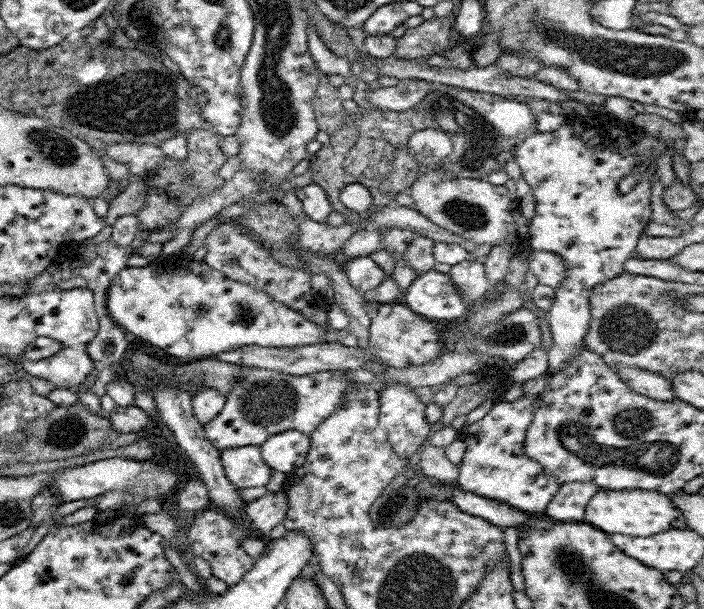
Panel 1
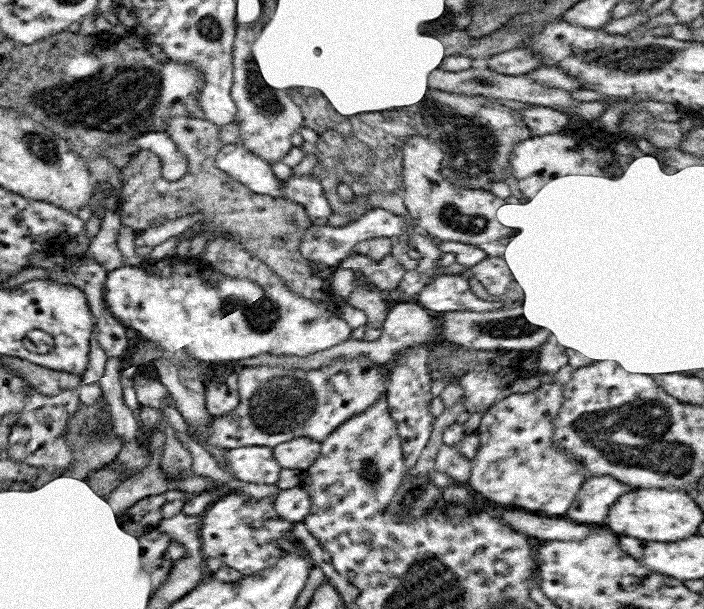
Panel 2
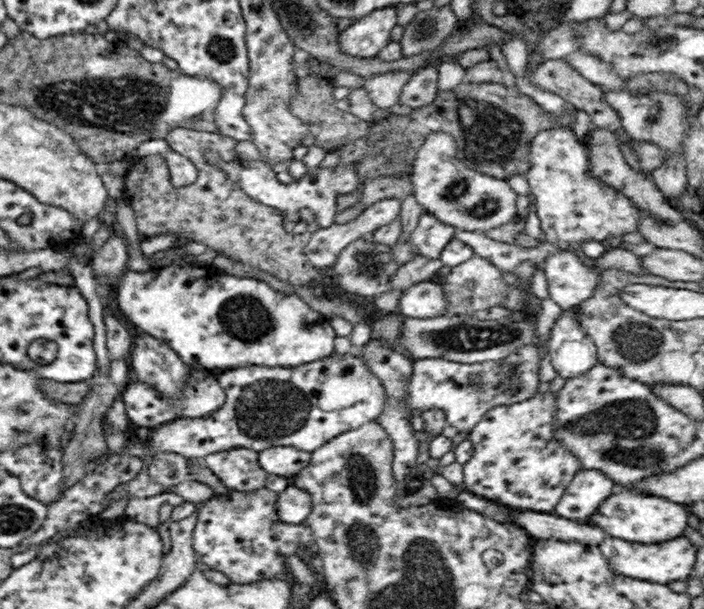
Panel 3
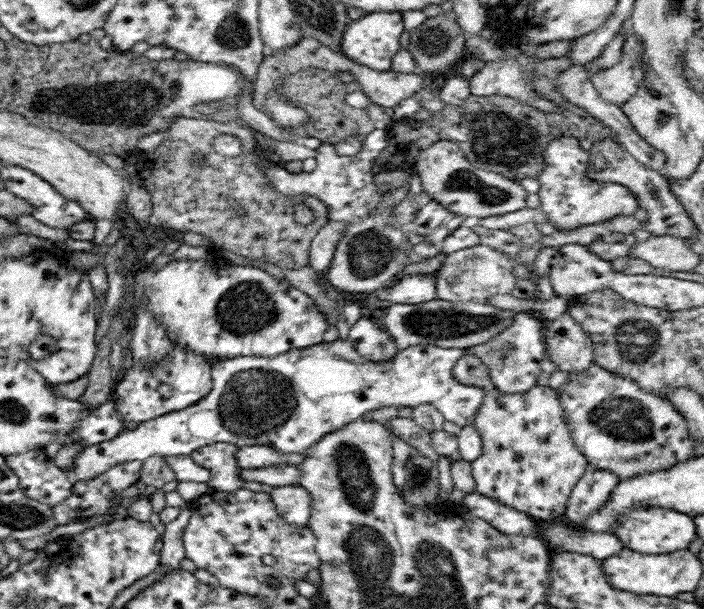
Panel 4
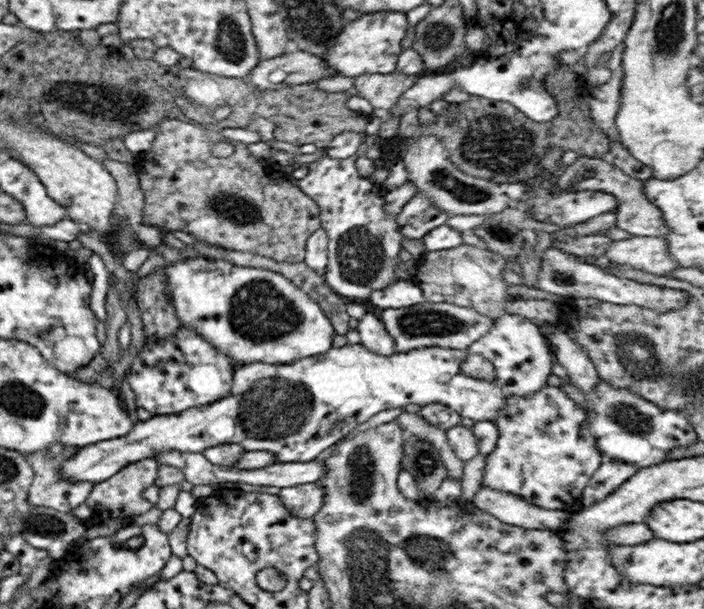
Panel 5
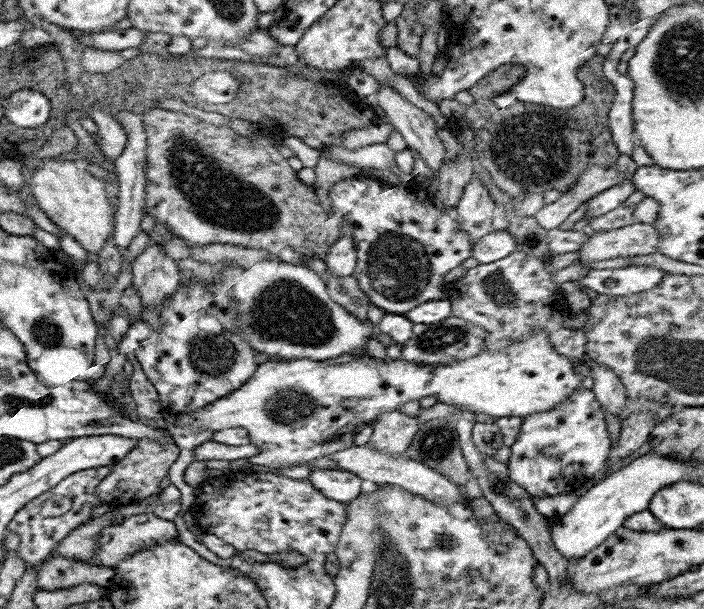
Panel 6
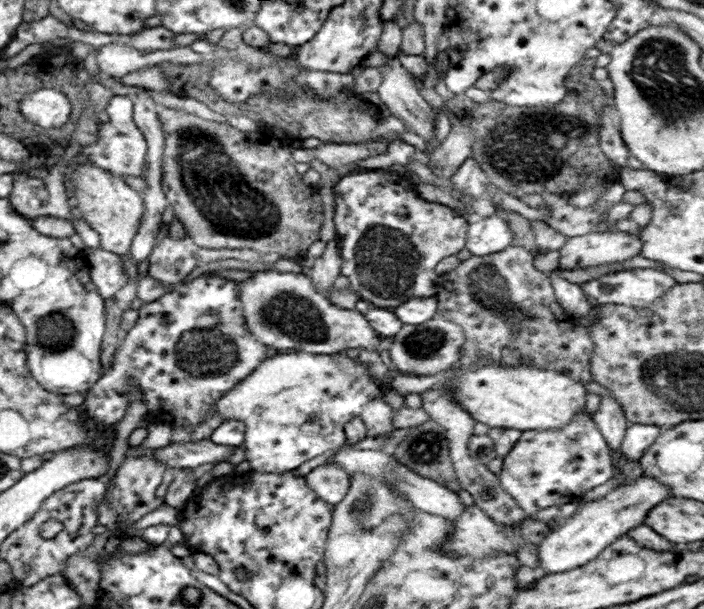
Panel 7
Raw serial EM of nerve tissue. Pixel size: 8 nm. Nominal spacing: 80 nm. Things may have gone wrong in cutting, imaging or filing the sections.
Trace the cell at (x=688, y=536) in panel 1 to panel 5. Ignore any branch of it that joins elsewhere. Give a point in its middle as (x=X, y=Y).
(x=659, y=562)

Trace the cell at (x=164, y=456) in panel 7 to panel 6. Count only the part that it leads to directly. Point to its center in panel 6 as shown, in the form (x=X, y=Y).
(x=211, y=450)

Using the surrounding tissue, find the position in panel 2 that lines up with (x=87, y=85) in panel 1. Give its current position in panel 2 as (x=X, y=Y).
(x=73, y=82)

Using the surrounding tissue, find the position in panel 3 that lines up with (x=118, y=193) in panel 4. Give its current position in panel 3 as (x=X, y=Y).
(x=105, y=204)

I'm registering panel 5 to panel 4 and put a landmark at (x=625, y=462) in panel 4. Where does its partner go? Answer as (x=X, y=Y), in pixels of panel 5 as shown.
(x=636, y=459)

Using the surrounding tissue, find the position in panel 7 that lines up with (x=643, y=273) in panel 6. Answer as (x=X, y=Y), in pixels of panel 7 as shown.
(x=637, y=281)

